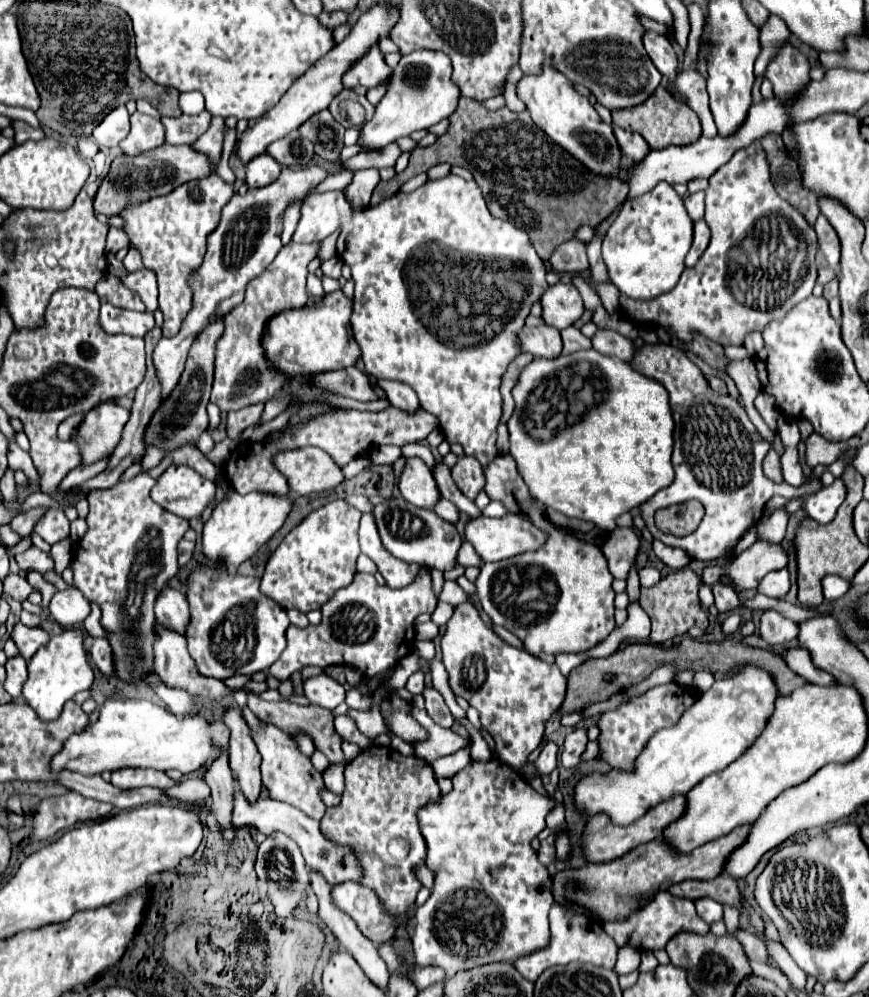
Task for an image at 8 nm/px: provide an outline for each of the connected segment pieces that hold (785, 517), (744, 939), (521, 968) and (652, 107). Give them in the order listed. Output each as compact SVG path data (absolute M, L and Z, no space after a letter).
M785 507L777 509L777 511L769 517L769 521L757 525L757 529L759 529L759 537L765 539L765 541L779 543L779 541L785 537L787 521L789 521L789 513L785 511Z
M739 927L737 931L733 931L733 937L741 943L745 955L747 955L749 959L757 959L757 961L765 961L765 963L767 963L769 953L767 953L765 945L761 943L761 939L757 939L753 933L749 933L749 931L741 929L741 927Z
M553 903L551 907L551 915L549 915L549 921L551 921L551 943L547 947L543 947L541 951L535 951L531 955L523 955L515 961L515 967L517 971L529 979L529 981L537 981L537 977L549 969L549 967L555 967L555 965L567 965L571 961L579 961L579 963L591 963L591 965L597 965L597 967L605 967L605 969L613 969L615 967L615 961L617 961L617 945L615 941L603 931L603 927L589 919L587 915L583 913L577 913L569 907L561 907L559 903Z
M659 85L655 89L655 93L647 101L643 101L641 105L611 111L611 117L617 127L641 133L643 139L653 149L665 149L669 145L689 145L701 137L701 123L699 123L699 117L695 115L695 111L689 105L683 105L683 103L671 99L671 95L665 91L663 85Z

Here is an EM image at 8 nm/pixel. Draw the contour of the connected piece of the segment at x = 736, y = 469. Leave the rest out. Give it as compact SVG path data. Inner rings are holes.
M645 345L635 353L631 367L641 371L647 377L657 379L671 397L671 409L675 419L675 449L673 449L673 467L675 467L675 483L655 499L647 501L641 507L643 519L647 529L651 531L653 539L663 541L671 547L685 549L691 559L697 561L715 561L723 559L729 549L735 549L739 537L759 521L763 515L765 503L773 495L781 497L799 497L817 493L823 485L819 479L805 483L805 487L787 487L769 481L763 475L761 463L771 449L771 445L757 433L755 425L749 421L745 409L729 395L715 393L707 379L703 377L701 369L693 365L687 355L681 351L677 353L671 345ZM697 499L705 507L703 523L695 535L687 535L687 539L671 539L671 535L663 535L653 521L657 509L685 503Z

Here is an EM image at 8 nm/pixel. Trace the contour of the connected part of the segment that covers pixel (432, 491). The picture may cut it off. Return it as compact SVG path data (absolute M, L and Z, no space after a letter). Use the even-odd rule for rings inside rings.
M419 457L405 459L405 467L401 471L397 487L409 503L425 509L431 509L441 497L435 487L431 469Z

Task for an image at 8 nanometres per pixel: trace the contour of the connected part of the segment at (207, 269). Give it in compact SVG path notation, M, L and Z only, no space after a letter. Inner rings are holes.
M309 165L305 169L289 169L283 167L277 181L261 189L249 189L245 195L233 195L233 199L223 207L221 223L215 233L207 239L207 253L201 269L191 277L193 289L193 309L191 315L183 321L181 331L167 339L161 337L153 351L155 375L161 385L161 401L165 401L171 391L177 387L179 377L183 373L183 365L187 359L187 351L195 341L195 335L211 323L211 319L227 315L233 307L243 301L245 287L251 279L261 275L265 267L277 257L281 251L281 231L283 231L283 213L295 203L303 201L311 189L315 189L329 173L323 167Z

